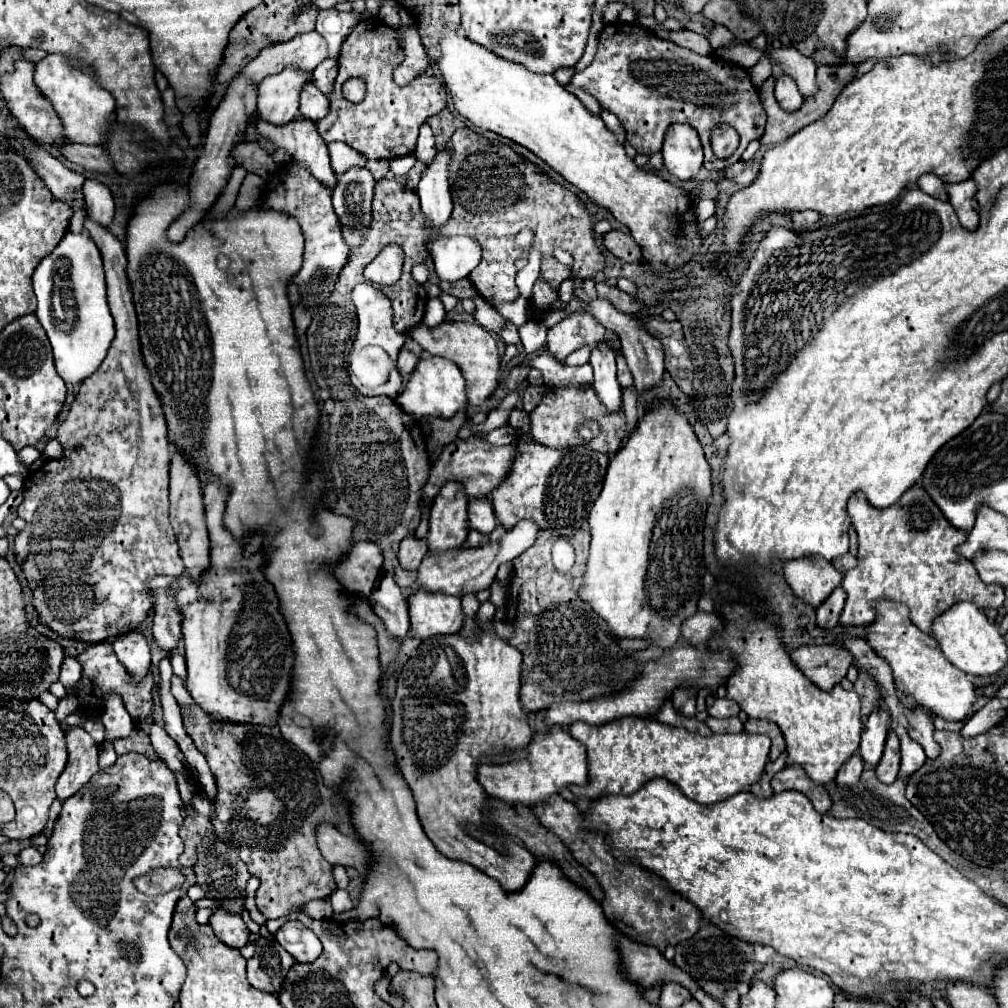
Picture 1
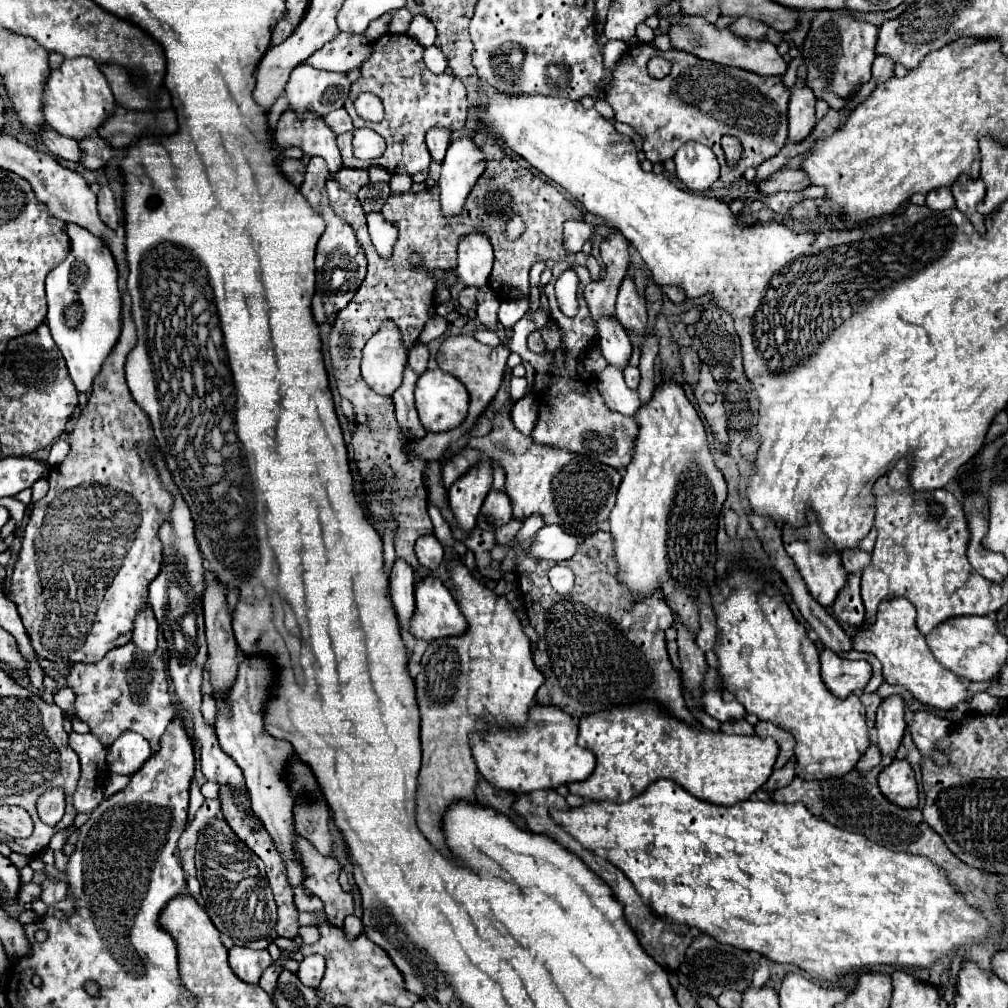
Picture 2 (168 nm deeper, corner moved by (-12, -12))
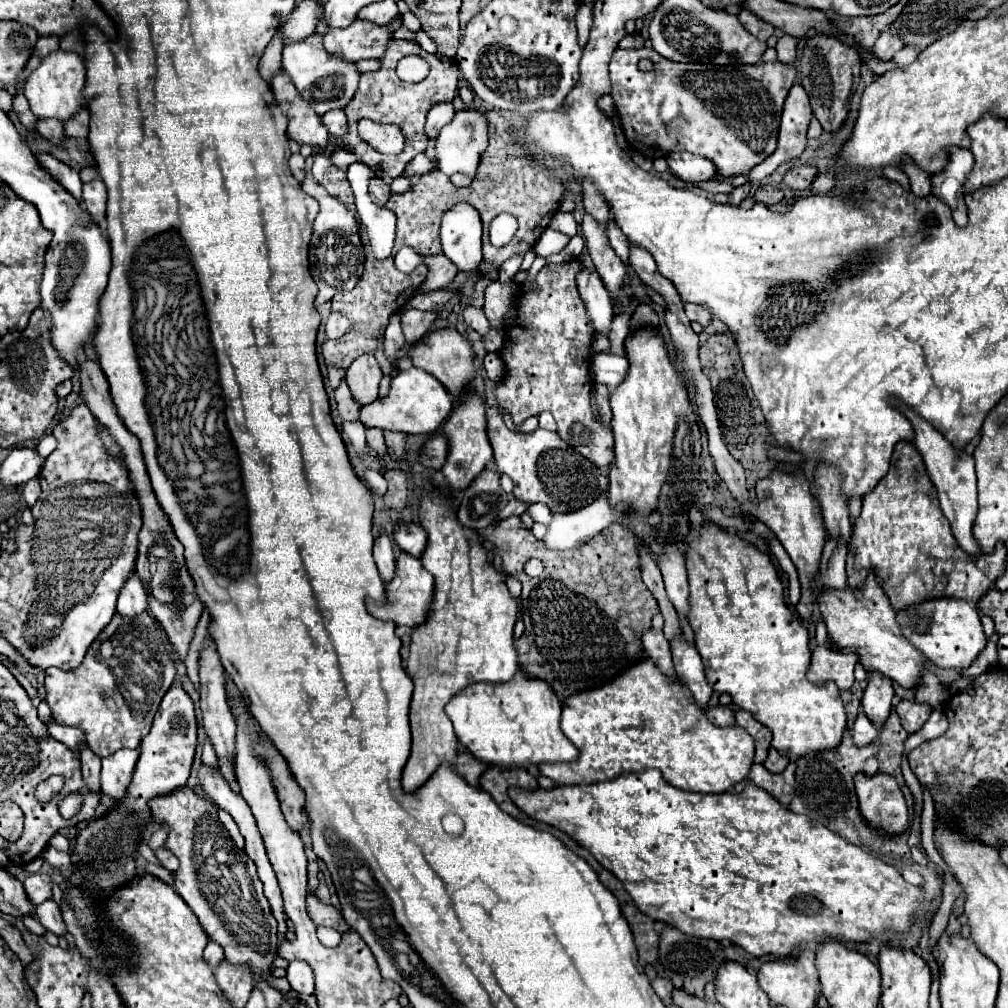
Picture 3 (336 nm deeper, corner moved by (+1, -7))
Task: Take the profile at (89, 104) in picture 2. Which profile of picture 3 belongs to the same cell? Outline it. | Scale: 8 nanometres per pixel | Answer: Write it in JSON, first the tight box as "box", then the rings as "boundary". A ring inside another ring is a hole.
{"box":[23,51,85,121],"boundary":[[[53,51],[47,57],[43,57],[41,65],[31,71],[23,85],[23,93],[31,105],[31,111],[41,119],[41,117],[51,117],[59,121],[67,121],[77,109],[83,105],[81,91],[85,87],[85,63],[77,53],[69,51]]]}

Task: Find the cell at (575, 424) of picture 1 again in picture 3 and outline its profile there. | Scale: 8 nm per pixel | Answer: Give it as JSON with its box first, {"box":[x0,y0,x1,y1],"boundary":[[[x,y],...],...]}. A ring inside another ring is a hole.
{"box":[495,261,613,467],"boundary":[[[569,261],[561,265],[545,265],[537,277],[531,281],[527,289],[521,289],[505,315],[503,331],[507,341],[503,343],[499,355],[507,365],[505,379],[497,385],[495,397],[499,409],[505,409],[513,423],[523,423],[525,419],[539,415],[539,411],[551,411],[557,423],[557,433],[563,441],[573,445],[577,453],[589,457],[589,461],[597,467],[607,467],[613,463],[613,435],[609,427],[603,427],[591,411],[591,389],[593,379],[589,373],[591,359],[591,343],[593,343],[593,323],[589,321],[587,309],[579,297],[575,275],[583,265],[579,261]]]}

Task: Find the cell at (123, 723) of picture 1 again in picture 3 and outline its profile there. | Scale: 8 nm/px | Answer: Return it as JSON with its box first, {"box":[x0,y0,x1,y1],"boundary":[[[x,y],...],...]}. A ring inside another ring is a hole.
{"box":[101,749,139,801],"boundary":[[[119,749],[111,757],[105,757],[101,769],[101,791],[113,797],[115,801],[121,801],[127,793],[129,779],[133,777],[137,759],[139,759],[137,749]]]}

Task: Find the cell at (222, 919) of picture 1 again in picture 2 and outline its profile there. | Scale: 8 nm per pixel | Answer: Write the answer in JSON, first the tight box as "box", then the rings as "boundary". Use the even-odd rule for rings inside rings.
{"box":[228,946,272,984],"boundary":[[[232,946],[228,950],[228,960],[234,974],[252,984],[256,984],[260,974],[272,964],[268,950],[252,950],[246,946]]]}

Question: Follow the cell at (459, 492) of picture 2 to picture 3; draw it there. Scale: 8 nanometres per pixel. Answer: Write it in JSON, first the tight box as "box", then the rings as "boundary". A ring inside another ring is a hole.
{"box":[441,393,493,491],"boundary":[[[477,393],[463,395],[459,405],[451,413],[451,417],[447,419],[443,433],[445,433],[447,443],[449,443],[449,457],[447,457],[441,473],[445,475],[445,479],[449,481],[449,485],[455,491],[463,491],[485,469],[485,465],[489,465],[489,461],[493,461],[491,443],[489,443],[489,437],[487,437],[485,401]]]}

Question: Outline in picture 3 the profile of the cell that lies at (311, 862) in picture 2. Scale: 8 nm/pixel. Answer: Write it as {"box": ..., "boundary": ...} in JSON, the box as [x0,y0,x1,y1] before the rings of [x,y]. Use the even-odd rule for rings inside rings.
{"box":[309,895,351,933],"boundary":[[[309,895],[309,915],[317,925],[331,927],[339,933],[351,931],[351,927],[345,925],[345,919],[341,917],[341,913],[335,911],[331,905],[323,905],[315,895]]]}

